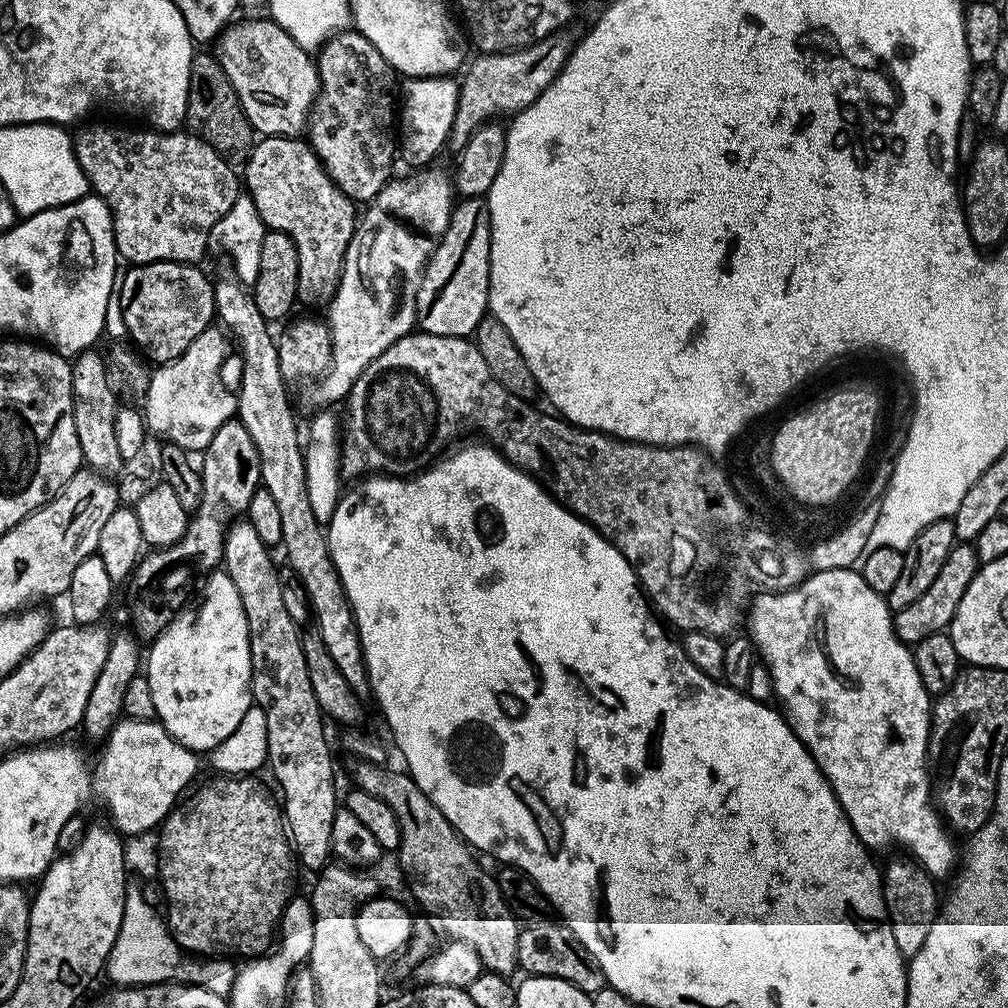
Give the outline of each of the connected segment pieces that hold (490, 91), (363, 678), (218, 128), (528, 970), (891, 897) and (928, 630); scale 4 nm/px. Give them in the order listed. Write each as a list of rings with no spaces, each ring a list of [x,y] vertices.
[[[561,30],[553,36],[547,36],[545,40],[539,40],[525,48],[515,48],[512,52],[485,52],[477,55],[477,60],[473,59],[467,65],[463,73],[464,80],[459,81],[460,97],[447,147],[462,150],[468,145],[468,139],[474,134],[474,130],[497,118],[504,118],[500,116],[507,117],[530,107],[552,85],[554,78],[572,55],[574,36],[572,40],[570,33],[571,31]]]
[[[227,275],[220,281],[215,281],[214,302],[216,316],[221,320],[219,323],[224,332],[233,341],[236,339],[240,343],[238,353],[242,358],[242,378],[238,389],[238,418],[254,438],[254,446],[258,446],[260,483],[263,488],[270,490],[274,502],[278,502],[278,510],[282,514],[282,549],[284,548],[288,555],[288,564],[296,571],[305,594],[312,599],[312,612],[316,615],[315,631],[326,650],[330,650],[330,658],[334,658],[338,670],[342,670],[342,678],[346,678],[357,696],[364,698],[370,692],[364,651],[360,645],[356,619],[348,605],[334,562],[330,558],[327,535],[314,518],[314,510],[310,510],[302,436],[301,433],[300,436],[296,433],[296,420],[292,417],[291,406],[288,405],[288,392],[284,389],[286,381],[279,369],[277,341],[274,339],[274,332],[272,334],[268,329],[271,328],[269,321],[264,320],[262,314],[258,314],[252,292],[241,284],[235,275]]]
[[[197,51],[190,66],[187,127],[193,133],[203,136],[223,160],[227,160],[233,166],[243,166],[247,164],[248,156],[252,152],[252,127],[242,110],[234,86],[222,70],[219,59],[215,55],[207,56],[204,52],[207,51]]]
[[[552,918],[521,927],[518,938],[518,968],[521,973],[529,976],[562,978],[562,982],[578,986],[578,990],[590,997],[606,987],[602,966],[598,966],[590,950],[586,950],[586,946],[578,942],[578,938],[569,930],[567,924]]]
[[[892,860],[882,872],[884,882],[884,901],[888,911],[888,925],[894,930],[894,942],[898,942],[898,950],[906,957],[911,958],[926,946],[926,937],[930,928],[934,926],[938,911],[938,896],[936,900],[937,881],[933,880],[925,868],[921,868],[915,860]]]
[[[958,542],[950,550],[946,566],[942,566],[942,574],[934,578],[934,582],[926,590],[926,594],[918,597],[918,602],[910,602],[892,617],[892,625],[896,627],[896,637],[906,645],[914,646],[922,642],[922,638],[930,638],[930,634],[951,629],[954,614],[958,614],[958,606],[962,602],[962,594],[970,586],[978,571],[976,550],[971,543]]]

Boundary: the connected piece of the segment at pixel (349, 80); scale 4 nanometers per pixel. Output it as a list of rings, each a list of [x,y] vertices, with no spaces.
[[[345,30],[331,36],[325,40],[315,57],[316,69],[320,75],[320,94],[316,98],[316,103],[312,106],[312,115],[308,118],[308,127],[306,129],[306,139],[316,152],[316,157],[324,164],[324,169],[330,174],[332,181],[352,199],[353,202],[370,202],[384,189],[384,185],[393,179],[392,163],[398,160],[398,80],[394,75],[391,66],[378,54],[376,47],[361,33],[355,30]]]

